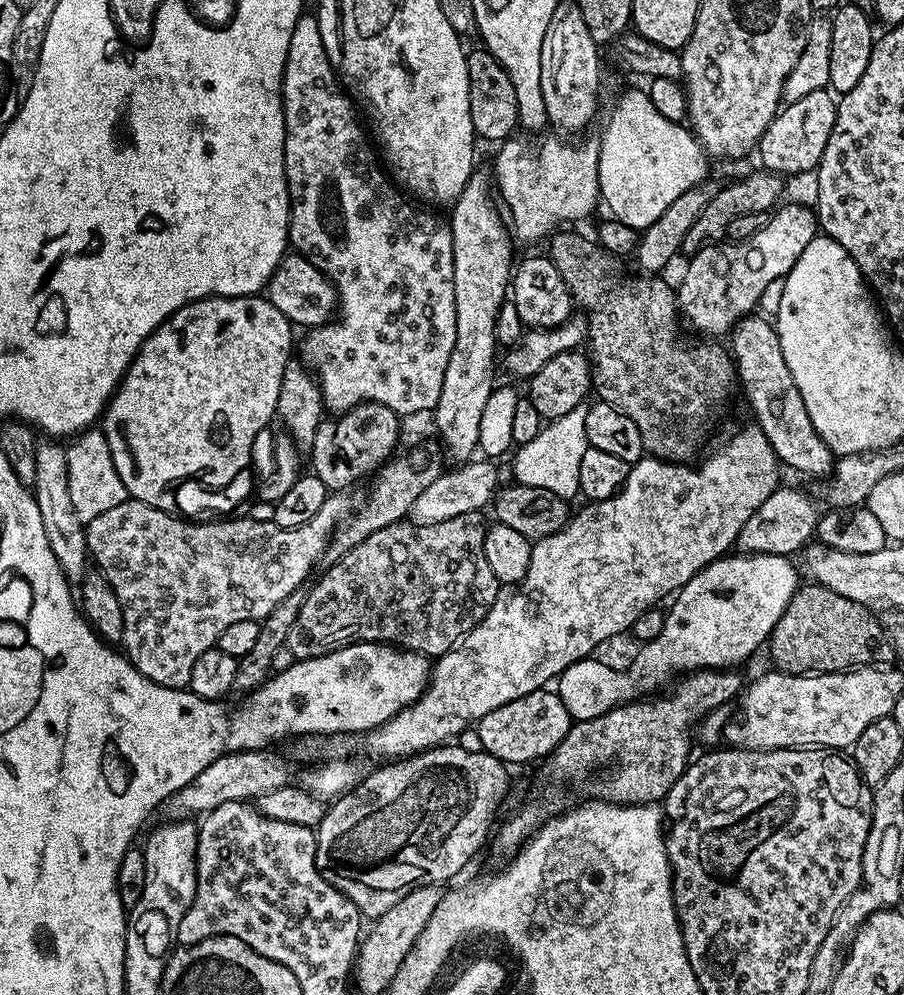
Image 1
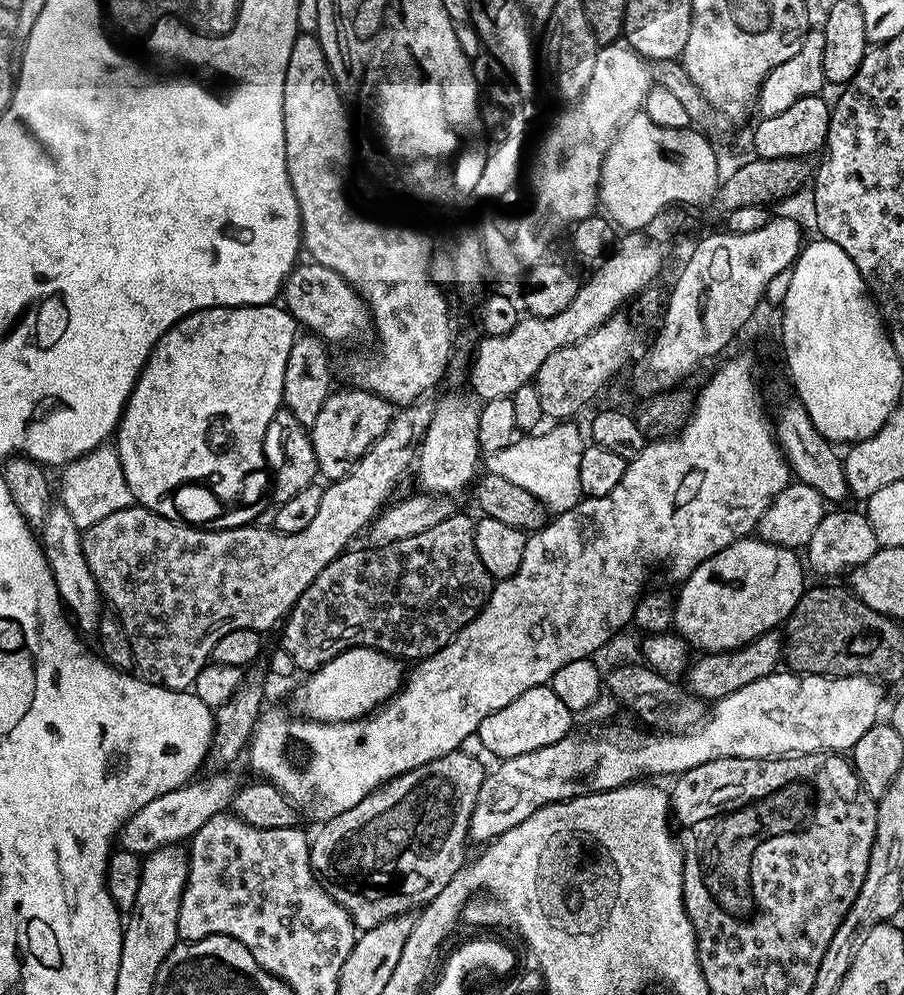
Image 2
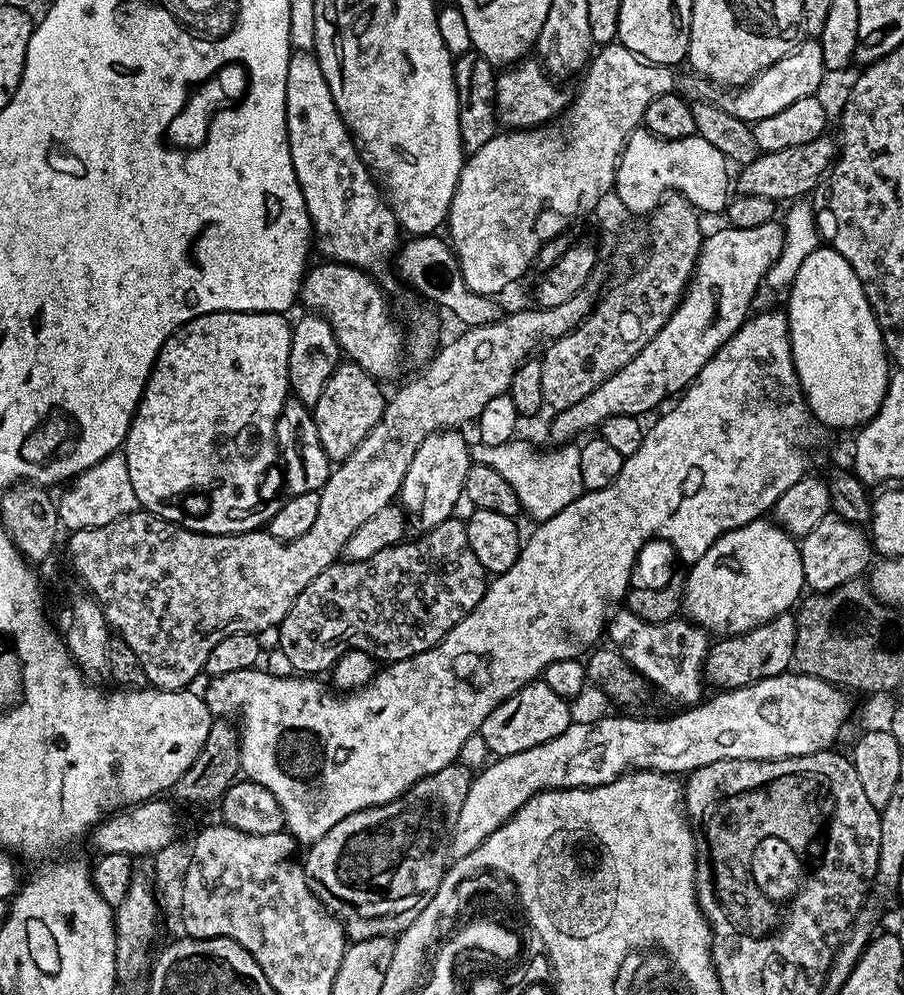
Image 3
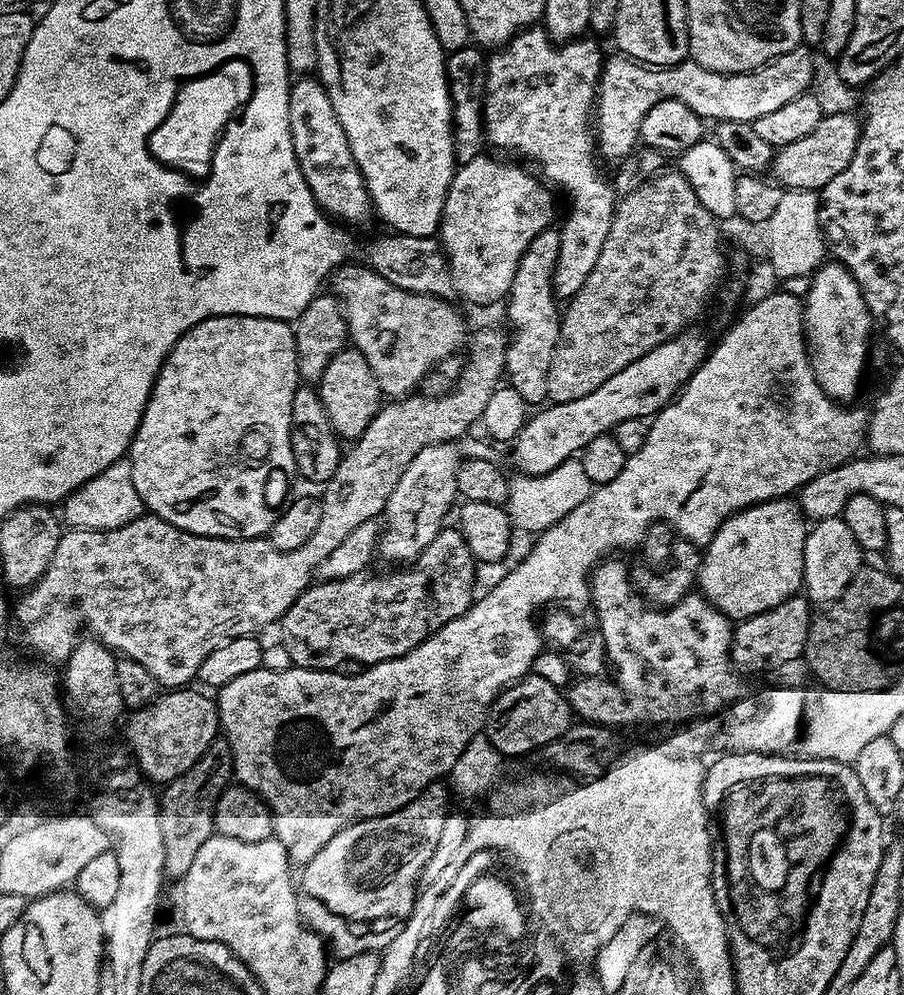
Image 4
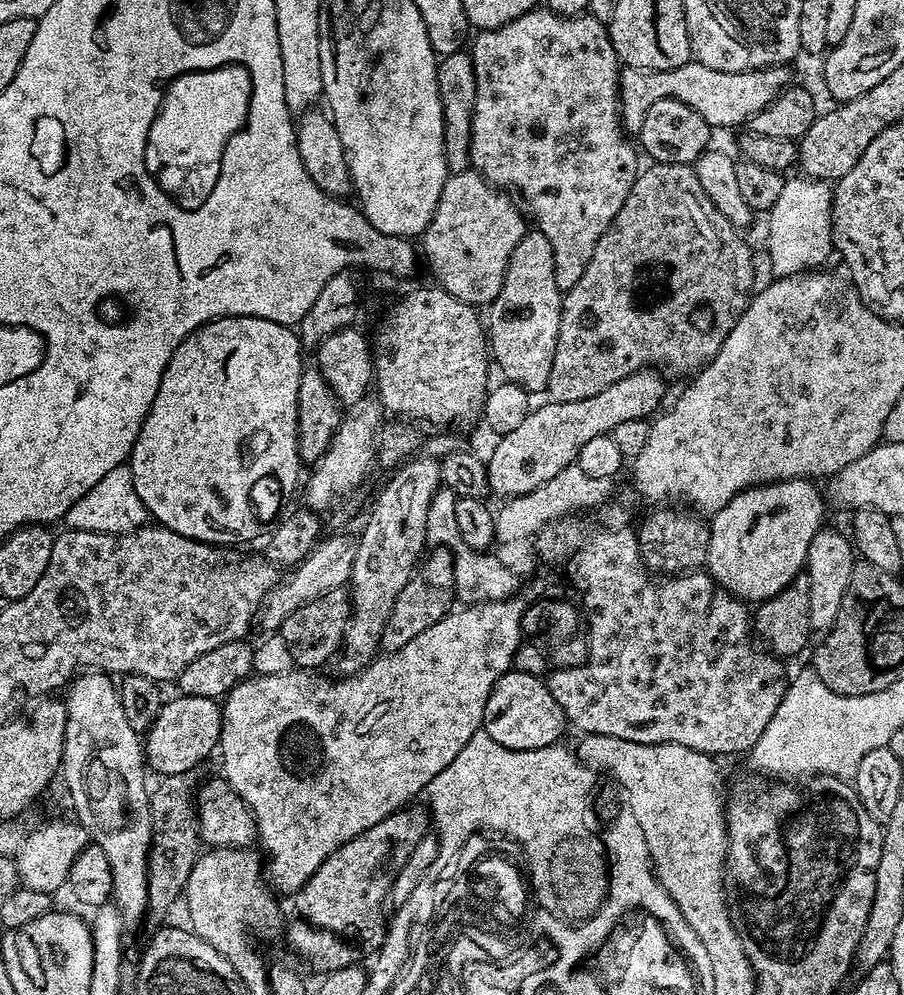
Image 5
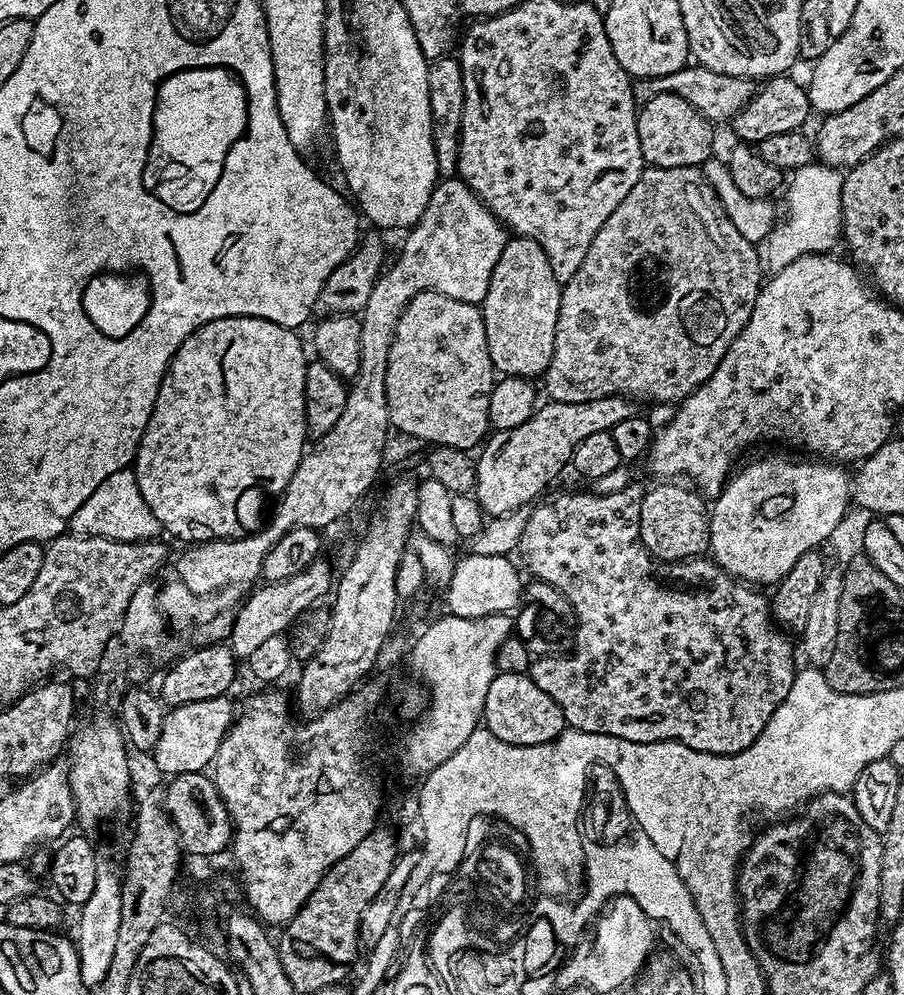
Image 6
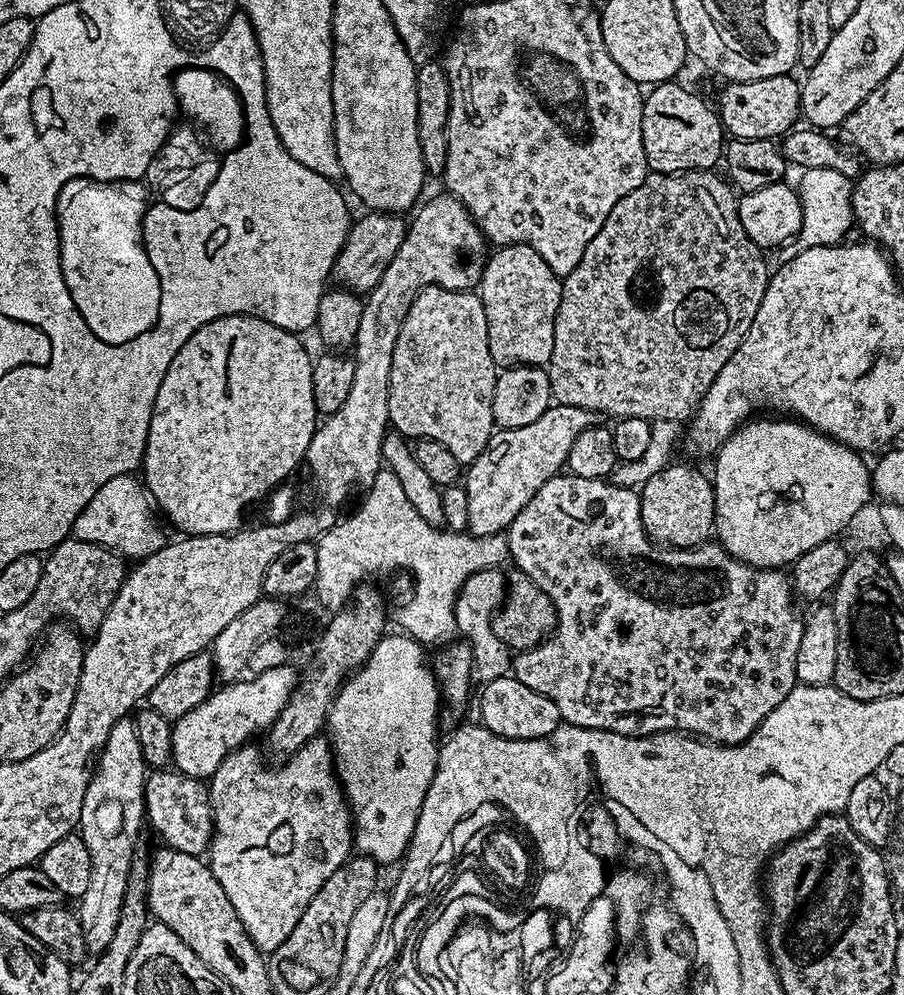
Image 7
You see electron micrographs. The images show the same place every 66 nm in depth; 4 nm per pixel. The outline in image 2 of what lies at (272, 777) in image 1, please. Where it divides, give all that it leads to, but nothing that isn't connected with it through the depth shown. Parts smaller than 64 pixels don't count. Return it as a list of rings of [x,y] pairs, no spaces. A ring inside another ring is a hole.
[[[208,774],[205,780],[193,779],[183,784],[181,788],[170,790],[170,794],[162,794],[162,798],[154,798],[154,802],[146,802],[138,814],[134,814],[124,824],[118,837],[118,844],[125,852],[133,852],[138,857],[145,857],[149,852],[156,852],[159,848],[169,848],[179,845],[179,840],[191,841],[192,835],[210,818],[225,811],[236,796],[238,781],[232,774]]]

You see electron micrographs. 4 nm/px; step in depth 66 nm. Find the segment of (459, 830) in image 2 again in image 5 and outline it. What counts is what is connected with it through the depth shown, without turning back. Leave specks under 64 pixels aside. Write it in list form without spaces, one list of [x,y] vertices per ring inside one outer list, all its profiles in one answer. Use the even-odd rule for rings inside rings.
[[[408,806],[399,812],[390,814],[382,822],[362,830],[350,842],[346,842],[318,870],[299,892],[291,897],[292,905],[286,908],[286,936],[292,943],[292,948],[300,956],[308,959],[308,964],[319,974],[327,974],[334,970],[351,968],[361,963],[360,956],[375,953],[380,943],[384,940],[386,931],[385,917],[380,917],[380,904],[388,899],[388,891],[392,889],[392,883],[397,874],[406,866],[410,854],[422,837],[429,835],[428,816],[419,812],[416,806]]]

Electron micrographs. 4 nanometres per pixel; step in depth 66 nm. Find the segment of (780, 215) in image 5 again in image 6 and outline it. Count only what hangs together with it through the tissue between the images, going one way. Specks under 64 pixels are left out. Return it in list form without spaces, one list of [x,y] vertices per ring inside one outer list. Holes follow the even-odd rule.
[[[813,162],[802,166],[787,181],[788,197],[784,204],[788,213],[783,213],[782,219],[773,228],[762,248],[762,256],[767,267],[773,273],[790,266],[803,256],[818,256],[833,251],[832,247],[842,240],[844,223],[842,222],[842,186],[845,173],[839,168],[829,168],[828,165]]]

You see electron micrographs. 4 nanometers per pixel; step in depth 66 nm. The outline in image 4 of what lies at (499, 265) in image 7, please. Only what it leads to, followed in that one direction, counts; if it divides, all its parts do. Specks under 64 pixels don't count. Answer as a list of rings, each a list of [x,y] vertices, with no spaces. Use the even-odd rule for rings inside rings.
[[[555,227],[547,228],[526,246],[518,270],[514,270],[514,282],[506,297],[508,320],[516,331],[511,337],[504,371],[507,387],[518,390],[529,406],[540,406],[548,400],[546,378],[550,374],[550,358],[554,358],[556,343],[560,337],[561,313],[556,312],[558,298],[551,290],[552,275],[558,262],[560,234]]]

